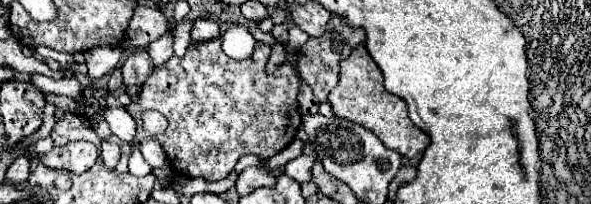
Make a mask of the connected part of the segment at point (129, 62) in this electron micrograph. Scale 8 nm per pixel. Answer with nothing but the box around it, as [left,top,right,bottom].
[121,50,153,86]

